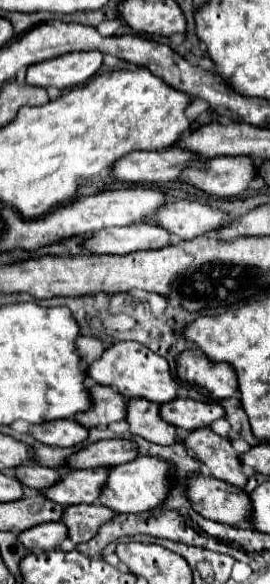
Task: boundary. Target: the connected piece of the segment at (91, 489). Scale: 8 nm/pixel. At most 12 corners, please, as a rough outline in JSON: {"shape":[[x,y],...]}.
{"shape":[[108,469],[64,471],[40,491],[62,507],[96,503]]}

